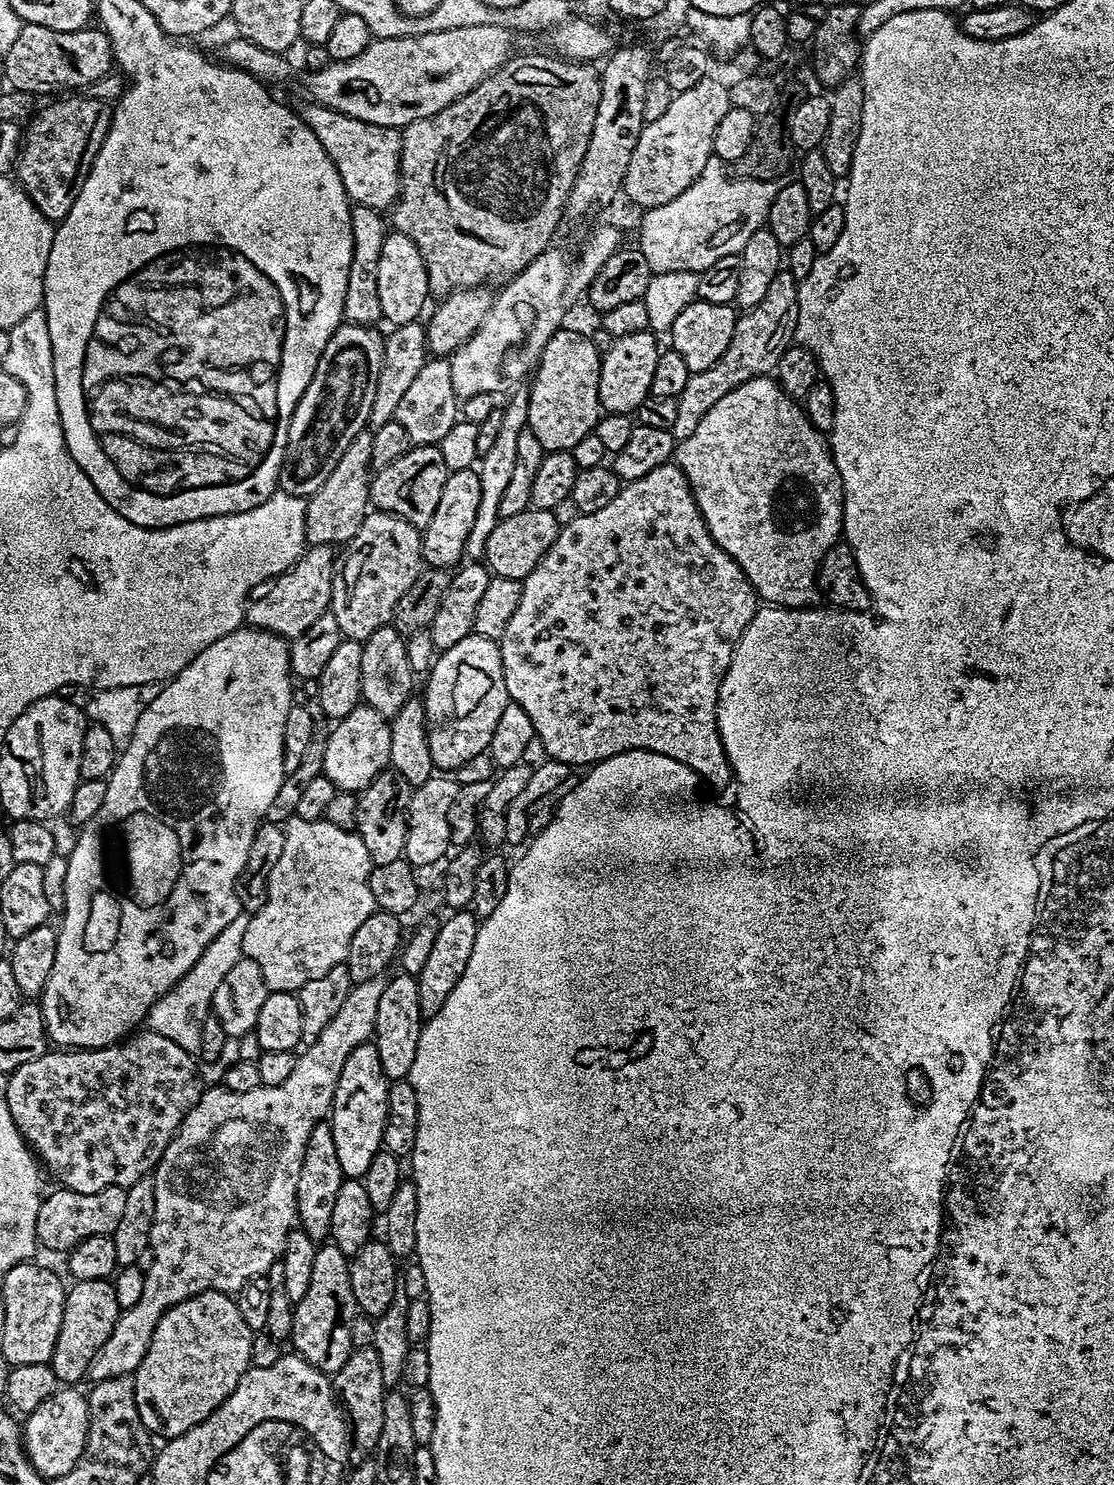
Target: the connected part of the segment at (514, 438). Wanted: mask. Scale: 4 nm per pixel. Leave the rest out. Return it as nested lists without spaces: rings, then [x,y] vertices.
[[[524,390],[515,392],[511,393],[512,401],[505,406],[504,412],[502,408],[499,413],[498,434],[494,437],[490,450],[486,450],[486,454],[478,460],[478,471],[482,482],[482,502],[478,502],[478,515],[474,518],[474,527],[470,529],[470,538],[466,538],[464,554],[468,558],[483,557],[486,538],[490,538],[494,526],[501,520],[498,506],[502,502],[502,493],[506,491],[514,471],[515,455],[518,454],[518,434],[522,434],[522,430],[528,426],[528,393]]]

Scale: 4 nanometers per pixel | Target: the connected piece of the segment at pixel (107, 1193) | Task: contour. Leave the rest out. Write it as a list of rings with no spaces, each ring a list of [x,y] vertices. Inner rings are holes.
[[[63,1186],[43,1197],[38,1206],[36,1239],[52,1252],[67,1254],[91,1236],[111,1236],[126,1210],[126,1191],[118,1186],[106,1186],[94,1194],[78,1194]]]

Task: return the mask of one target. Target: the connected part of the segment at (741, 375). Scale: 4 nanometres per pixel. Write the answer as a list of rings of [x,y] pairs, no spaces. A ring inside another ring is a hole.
[[[782,270],[774,278],[774,282],[770,282],[766,290],[766,298],[762,298],[762,302],[758,302],[758,306],[741,311],[737,315],[734,338],[730,338],[730,346],[726,346],[726,354],[722,354],[722,358],[718,358],[714,366],[701,372],[693,372],[682,394],[676,397],[678,410],[670,429],[676,441],[690,438],[690,434],[698,430],[698,422],[706,418],[706,410],[710,410],[714,402],[726,398],[730,390],[742,386],[742,382],[750,382],[755,376],[769,375],[775,369],[782,354],[794,340],[798,318],[799,289],[797,280],[786,270]]]

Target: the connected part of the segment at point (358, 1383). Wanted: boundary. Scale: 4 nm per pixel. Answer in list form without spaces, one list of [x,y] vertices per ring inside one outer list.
[[[353,1348],[350,1358],[332,1377],[332,1393],[340,1406],[340,1413],[348,1426],[350,1447],[349,1461],[353,1465],[362,1463],[375,1453],[378,1446],[378,1437],[382,1431],[382,1402],[386,1385],[382,1378],[382,1366],[378,1363],[378,1350],[370,1348]]]

